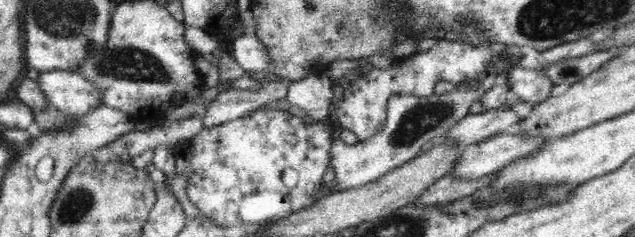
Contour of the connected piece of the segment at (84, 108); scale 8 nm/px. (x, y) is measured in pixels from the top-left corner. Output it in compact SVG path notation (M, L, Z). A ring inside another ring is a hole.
M75 71L42 72L37 84L49 103L68 117L84 117L103 104L101 89Z

